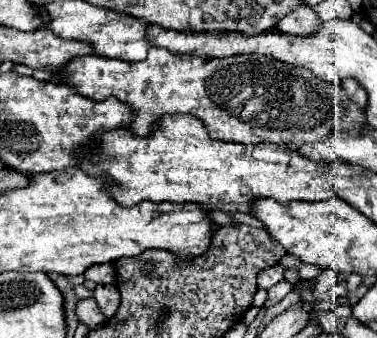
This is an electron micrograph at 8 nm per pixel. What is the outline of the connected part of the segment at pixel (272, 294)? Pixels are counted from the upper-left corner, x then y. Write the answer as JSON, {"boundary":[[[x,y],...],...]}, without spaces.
{"boundary":[[[281,281],[277,285],[273,285],[271,289],[267,289],[267,301],[265,301],[265,307],[271,307],[275,303],[279,303],[287,293],[293,291],[293,285],[287,283],[287,281]]]}

